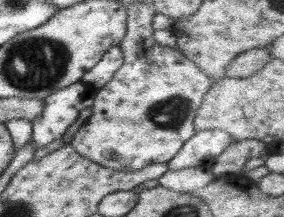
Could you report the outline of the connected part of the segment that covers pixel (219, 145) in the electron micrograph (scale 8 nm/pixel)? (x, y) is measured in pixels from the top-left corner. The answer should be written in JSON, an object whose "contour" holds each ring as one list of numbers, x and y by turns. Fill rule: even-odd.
{"contour":[[219,129,203,130,201,133,196,131,179,153,168,162,169,169,202,168,203,163,216,159,233,142,235,138,231,133]]}

